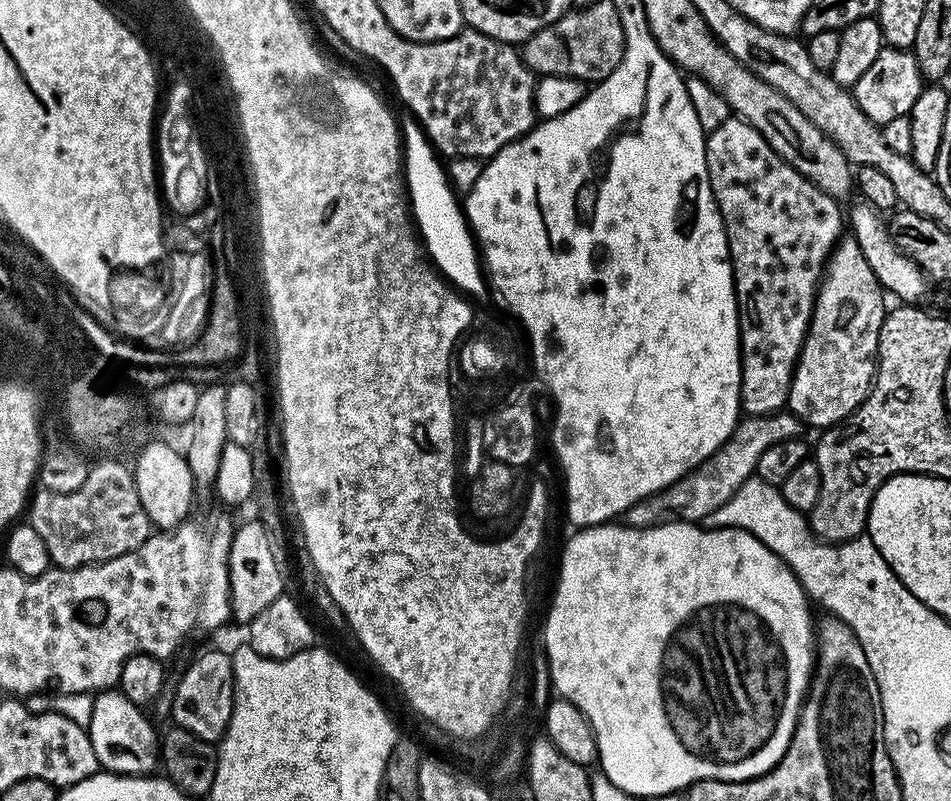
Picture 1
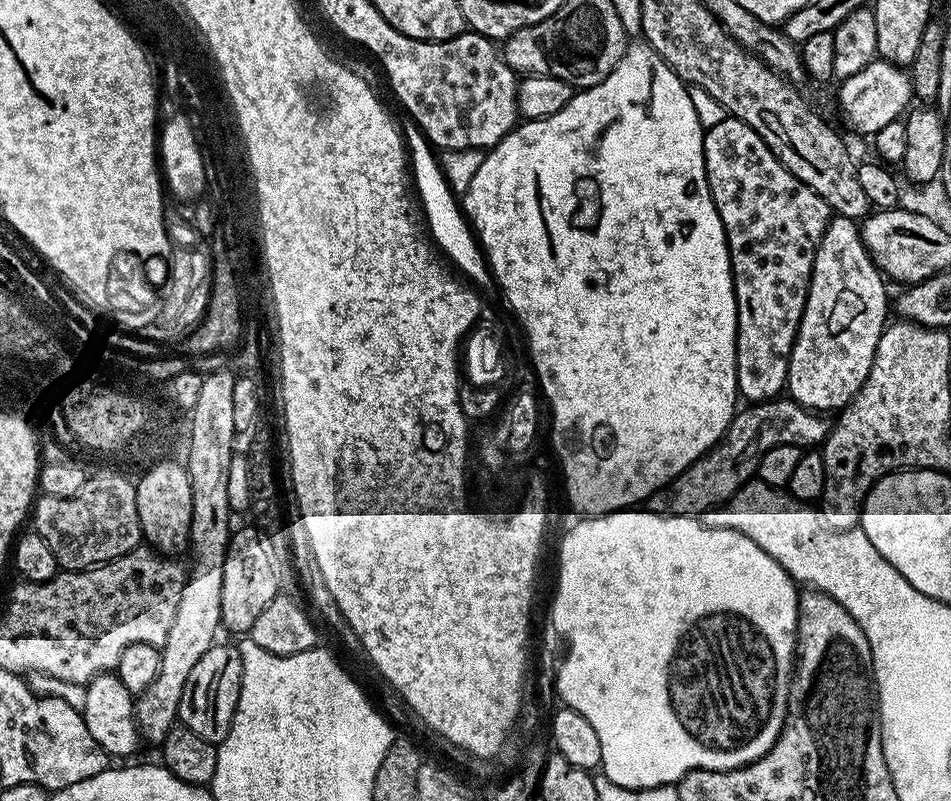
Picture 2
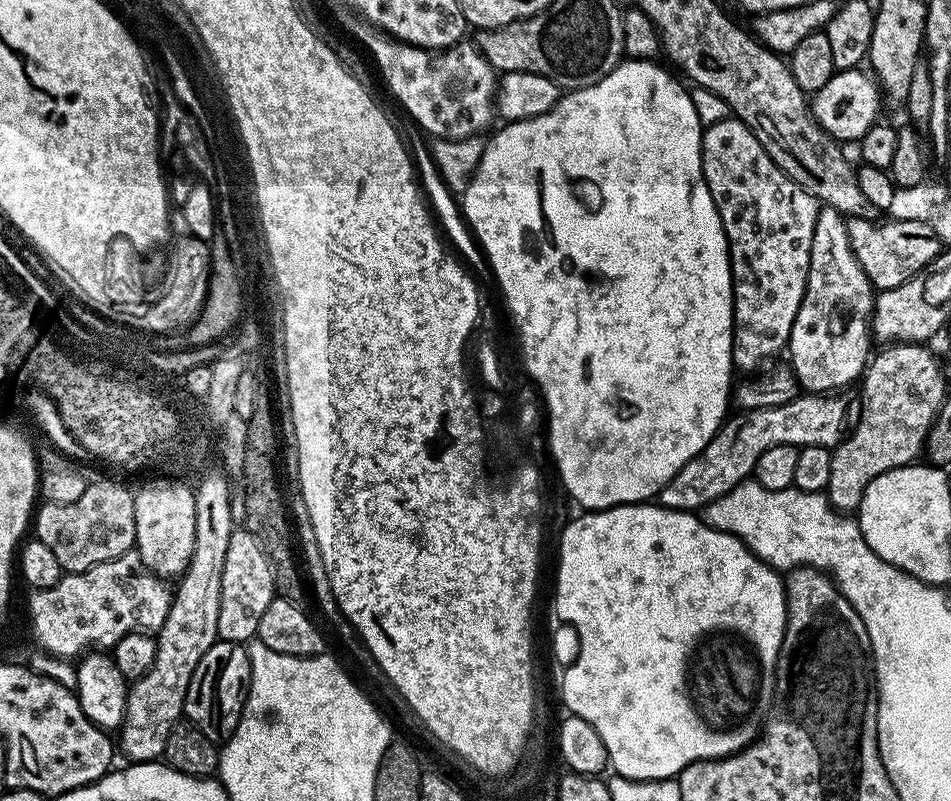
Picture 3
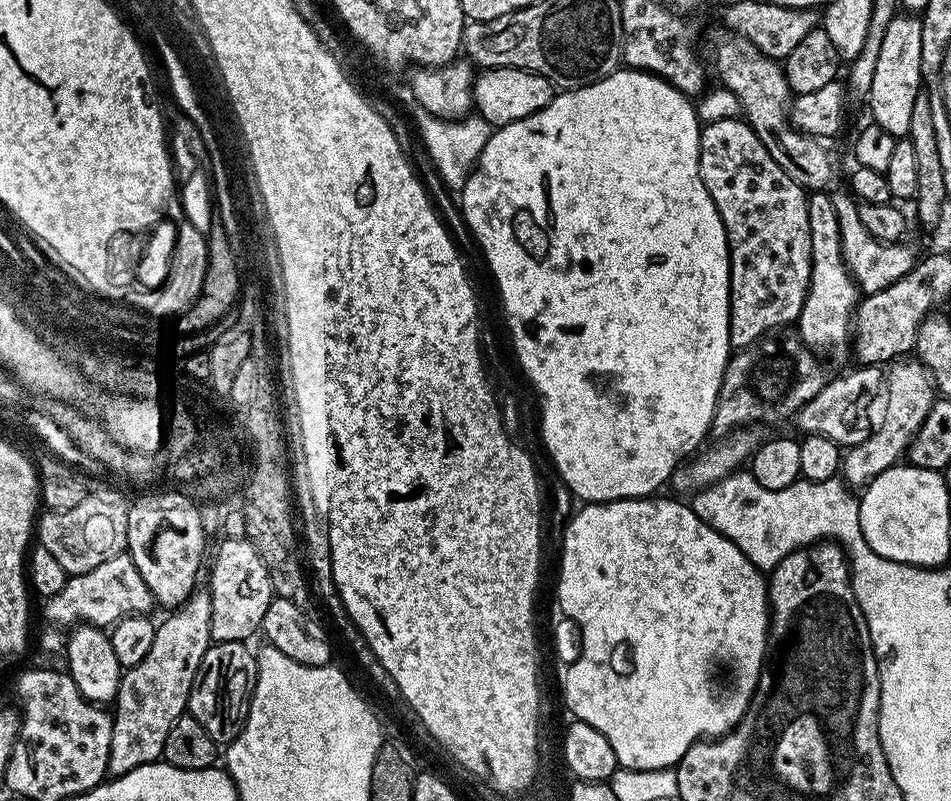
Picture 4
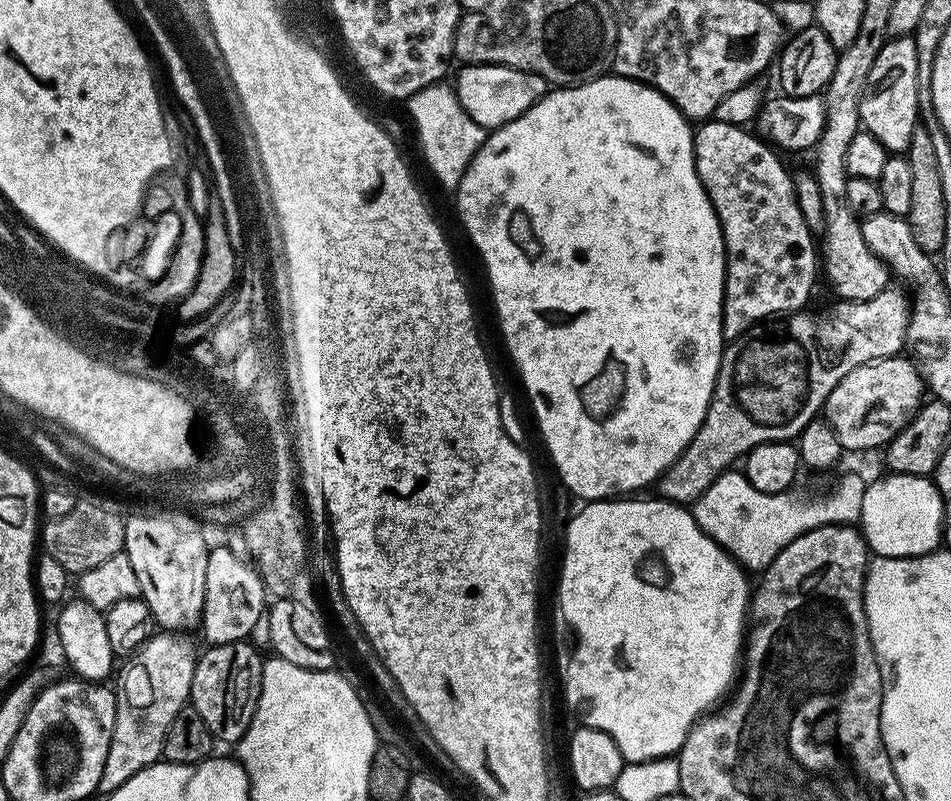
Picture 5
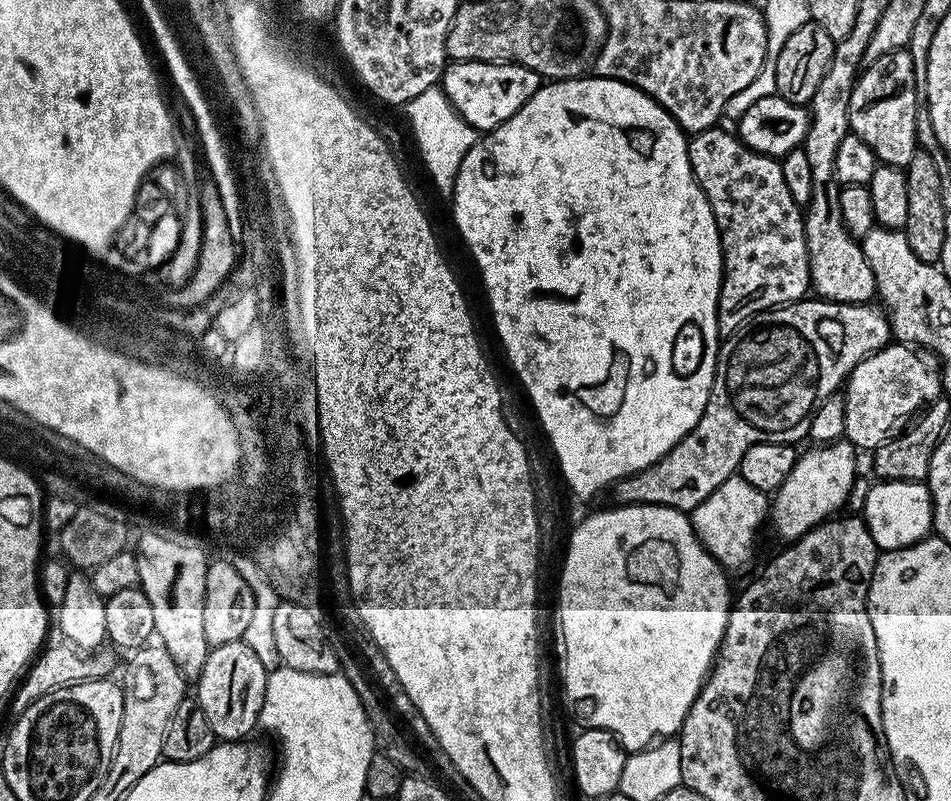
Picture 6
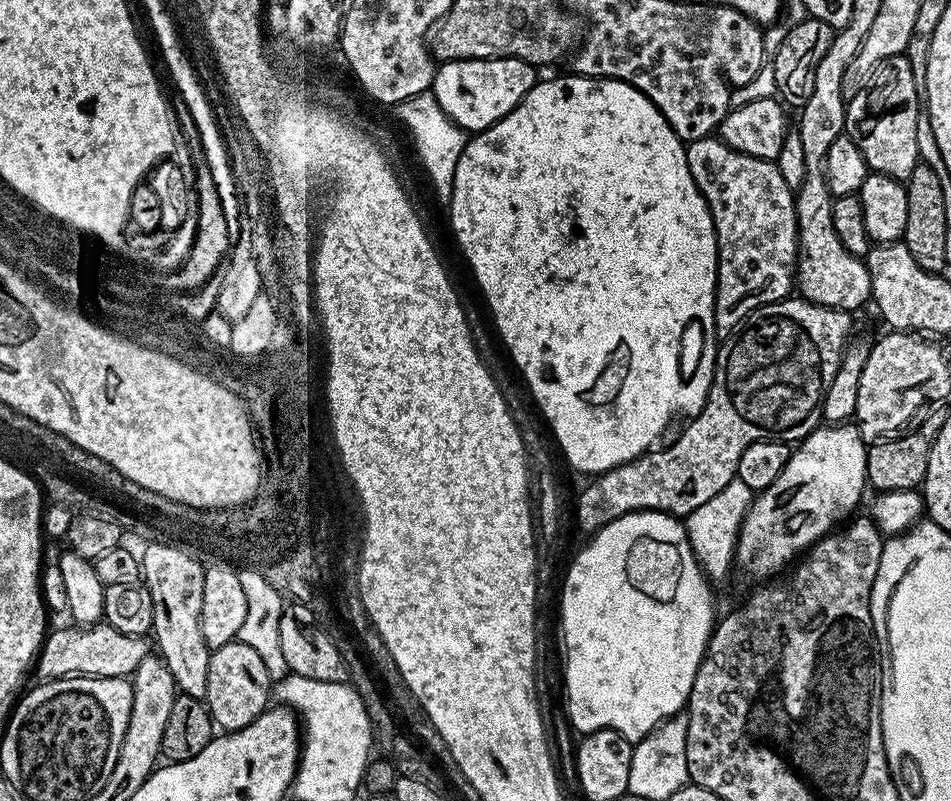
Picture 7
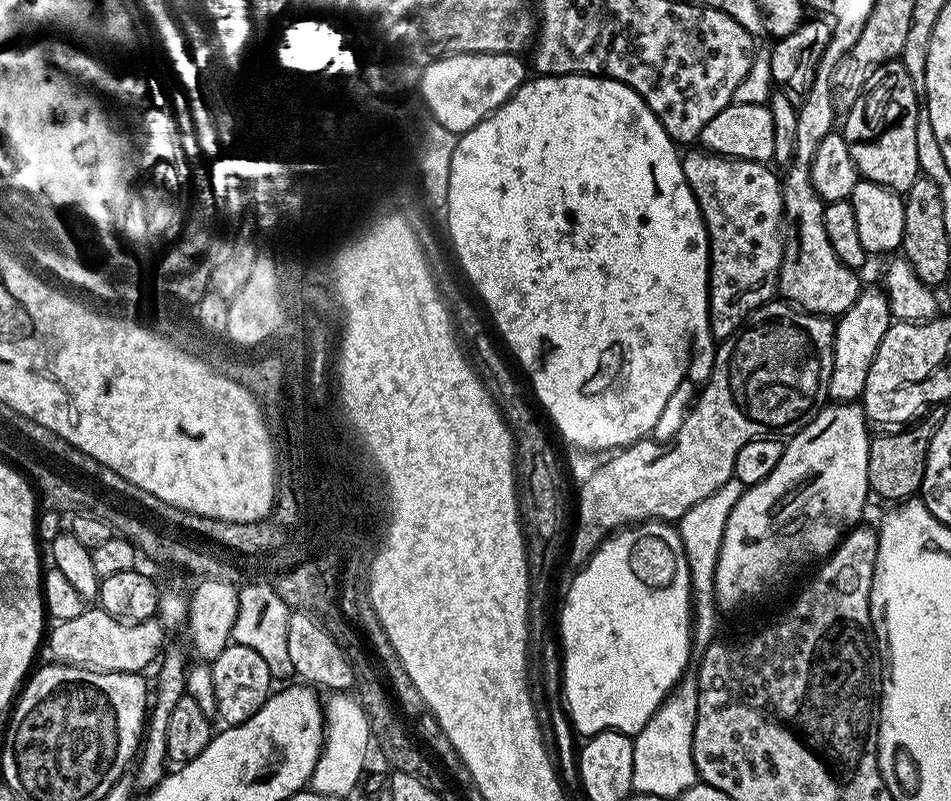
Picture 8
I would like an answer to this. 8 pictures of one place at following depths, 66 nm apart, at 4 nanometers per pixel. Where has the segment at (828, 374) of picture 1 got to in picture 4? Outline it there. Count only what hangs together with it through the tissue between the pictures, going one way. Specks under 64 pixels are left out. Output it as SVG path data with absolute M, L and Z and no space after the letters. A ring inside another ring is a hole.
M812 190L808 192L808 213L810 214L810 254L812 269L808 293L800 311L798 321L799 339L817 354L840 352L849 347L854 332L854 313L858 303L858 289L852 275L844 265L842 242L838 234L838 214L834 211L832 192Z

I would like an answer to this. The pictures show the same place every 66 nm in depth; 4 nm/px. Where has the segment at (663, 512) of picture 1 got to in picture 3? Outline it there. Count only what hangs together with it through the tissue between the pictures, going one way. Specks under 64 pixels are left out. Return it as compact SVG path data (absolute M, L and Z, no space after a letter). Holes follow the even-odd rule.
M797 394L785 404L749 408L741 411L740 417L729 415L711 442L662 486L658 497L660 507L699 513L707 504L749 479L756 471L758 458L762 458L762 453L770 450L770 446L835 448L846 435L844 423L848 420L848 412L842 397L840 394Z

